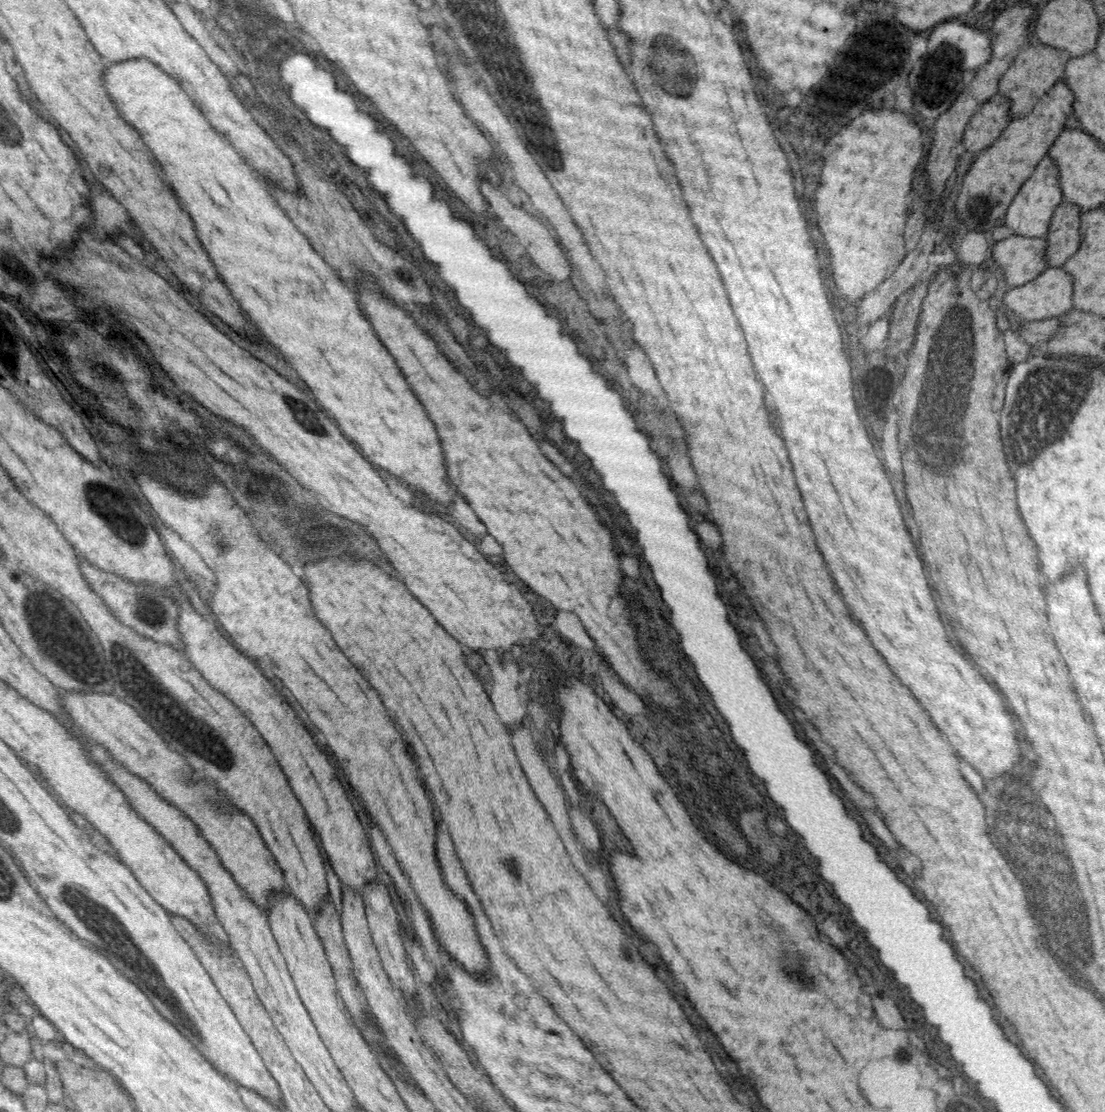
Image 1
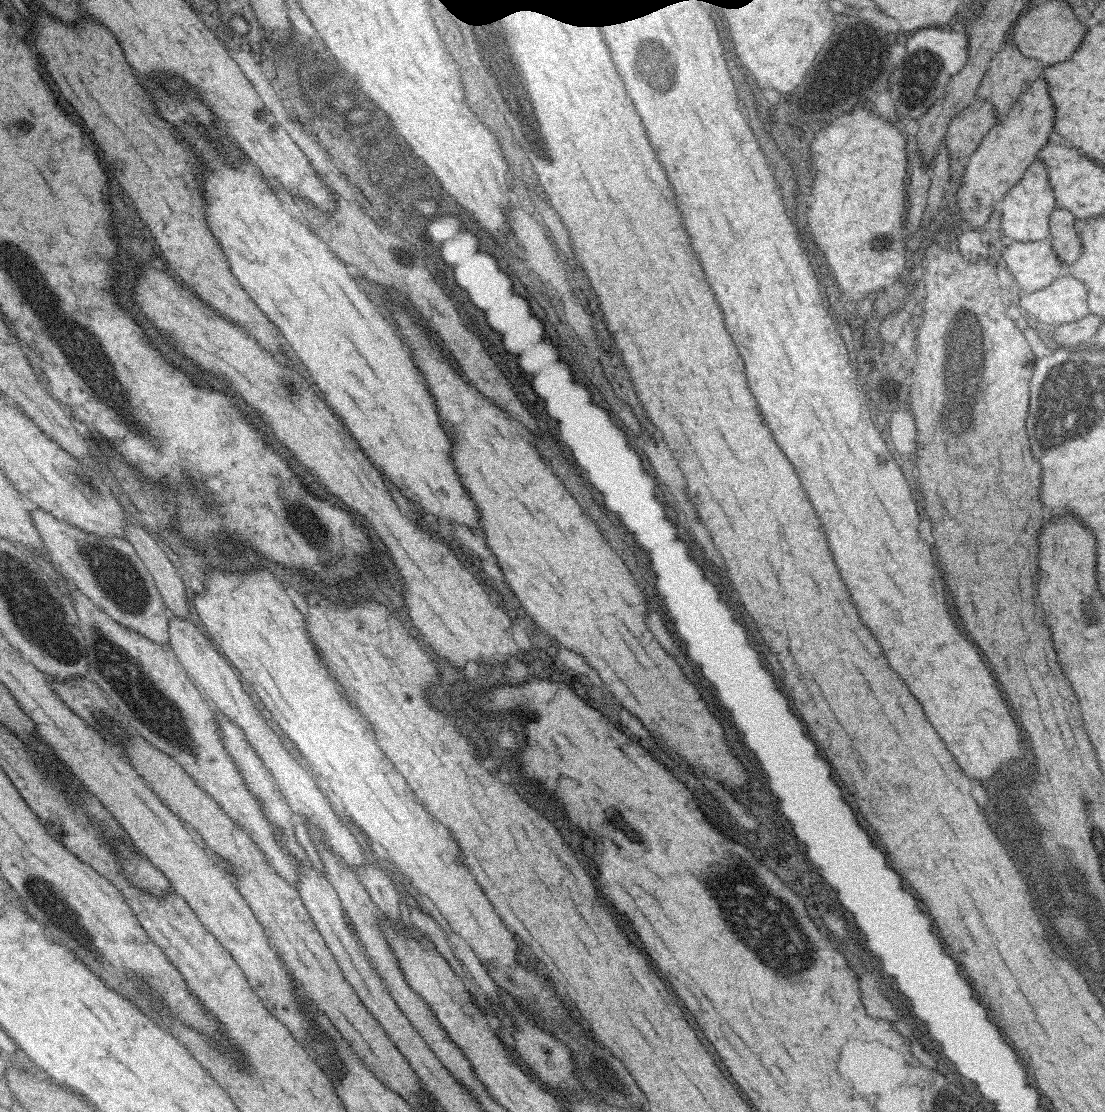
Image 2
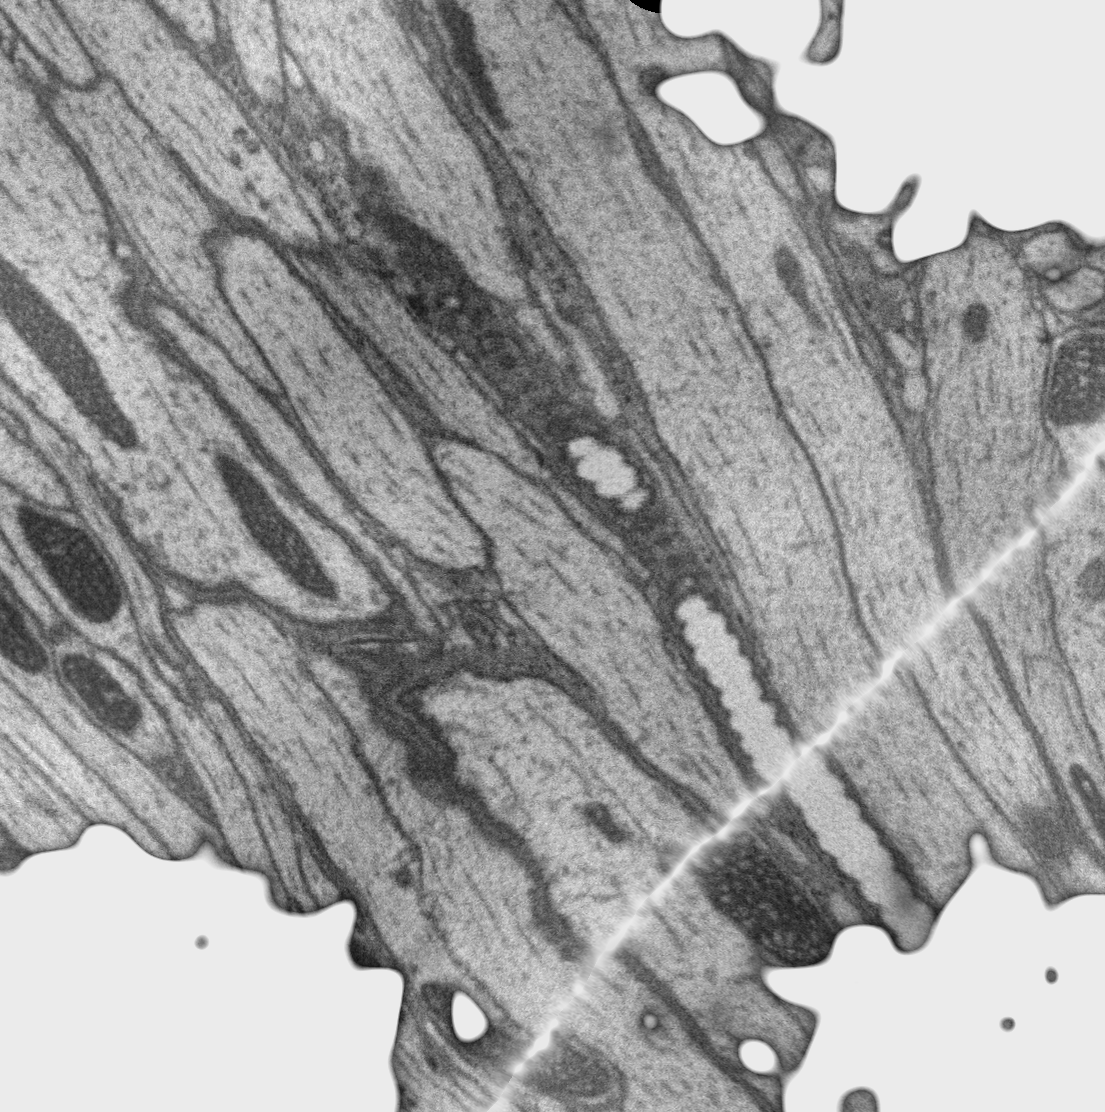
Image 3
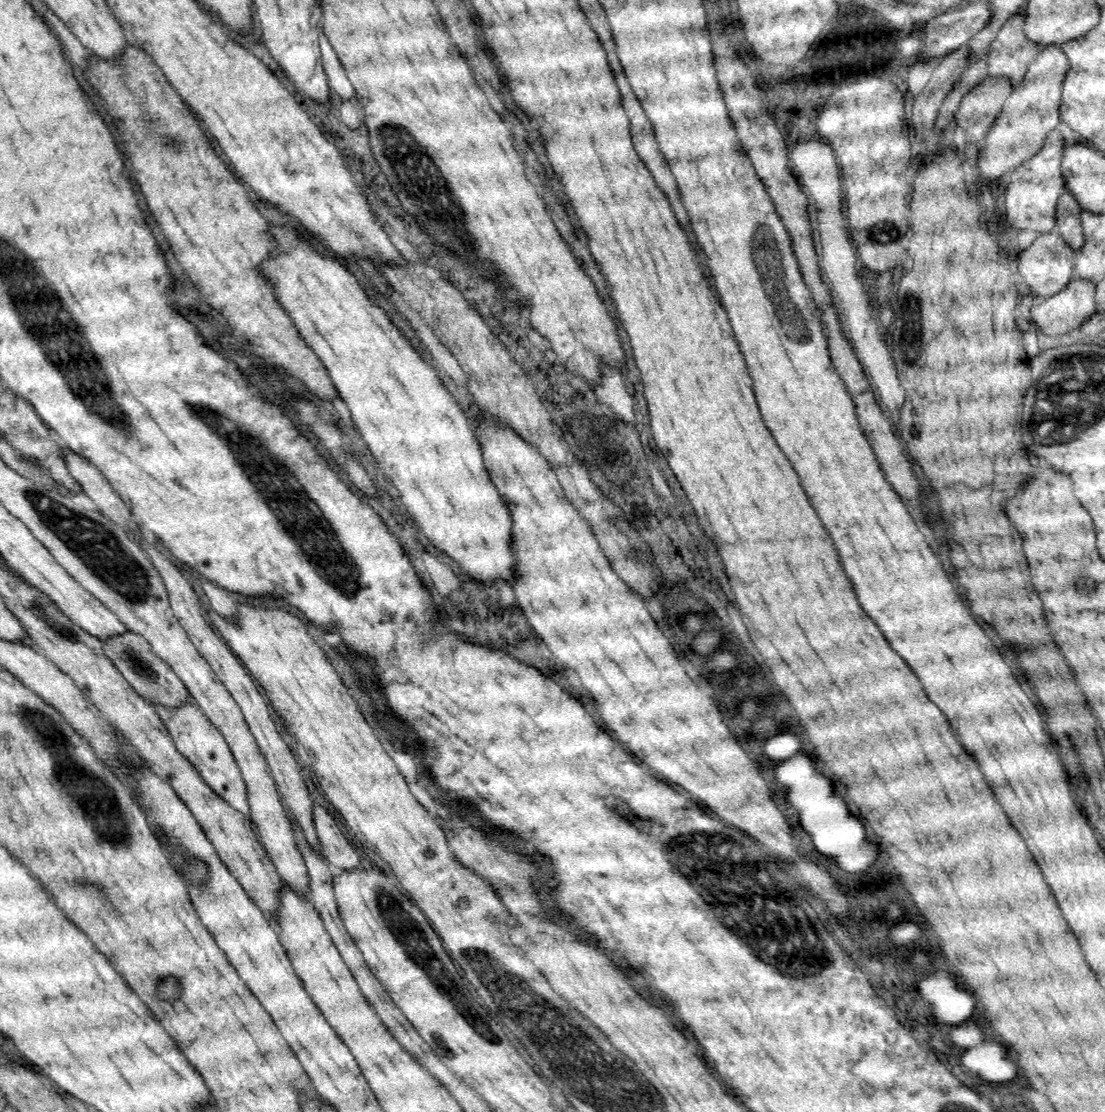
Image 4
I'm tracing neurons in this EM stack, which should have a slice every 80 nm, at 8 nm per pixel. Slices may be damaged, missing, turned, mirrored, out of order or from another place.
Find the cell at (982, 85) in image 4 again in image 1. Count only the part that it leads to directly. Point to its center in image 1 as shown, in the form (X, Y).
(986, 126)

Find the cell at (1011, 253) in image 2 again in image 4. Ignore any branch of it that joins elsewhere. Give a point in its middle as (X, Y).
(1047, 265)

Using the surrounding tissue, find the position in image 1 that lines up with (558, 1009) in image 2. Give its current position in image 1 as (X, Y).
(560, 1050)

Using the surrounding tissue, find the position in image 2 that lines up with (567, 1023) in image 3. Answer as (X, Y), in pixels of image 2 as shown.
(610, 1037)

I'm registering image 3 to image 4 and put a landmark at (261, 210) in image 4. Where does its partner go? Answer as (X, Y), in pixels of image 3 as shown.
(232, 235)

